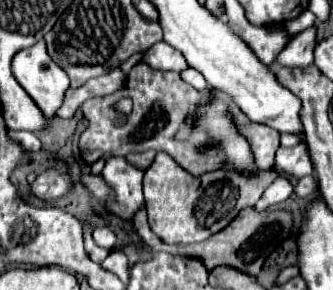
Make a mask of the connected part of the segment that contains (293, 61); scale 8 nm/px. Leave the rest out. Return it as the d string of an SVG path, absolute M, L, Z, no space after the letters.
M315 28L303 30L299 36L295 36L283 52L277 54L279 66L311 66L313 64L313 44L315 44Z

